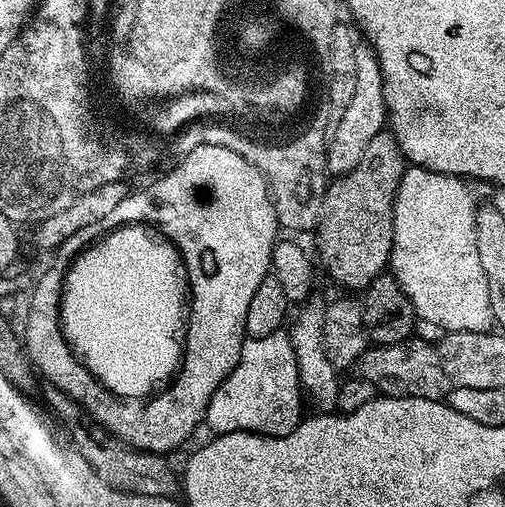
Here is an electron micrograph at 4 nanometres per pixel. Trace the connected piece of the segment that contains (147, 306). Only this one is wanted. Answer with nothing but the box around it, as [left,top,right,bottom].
[58,218,194,402]

